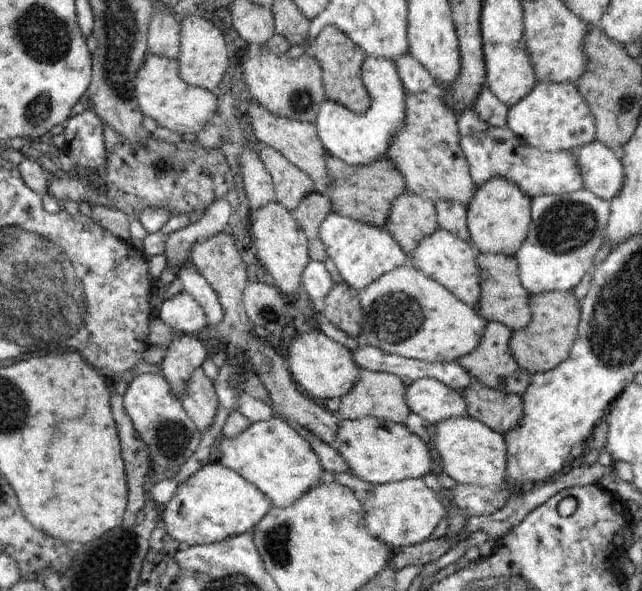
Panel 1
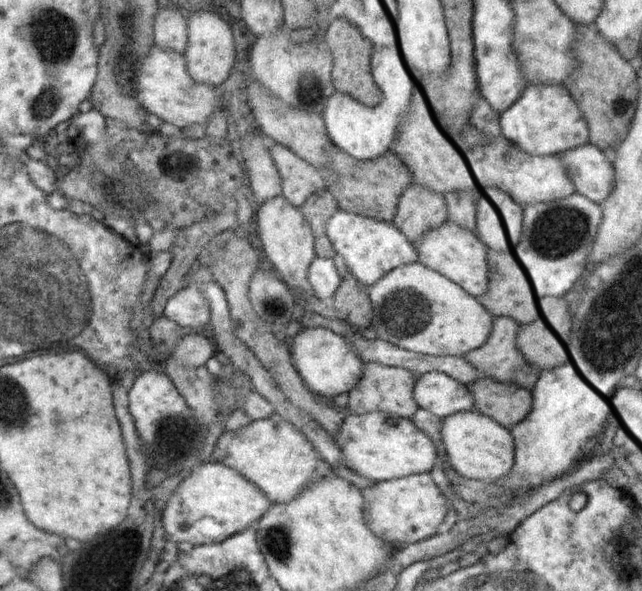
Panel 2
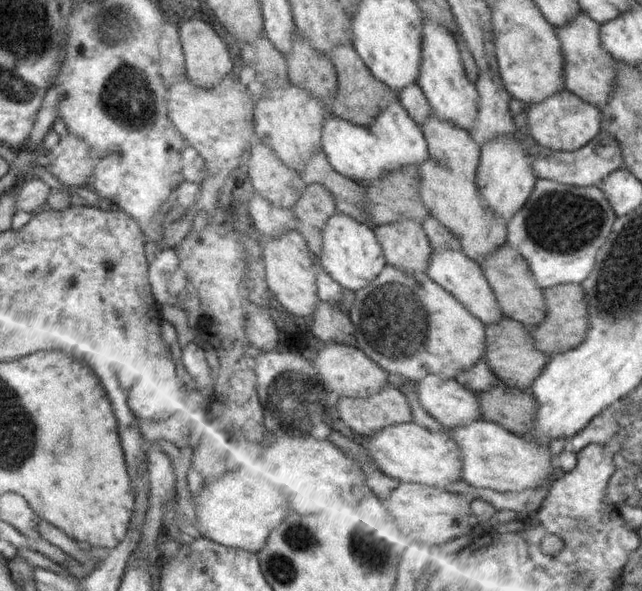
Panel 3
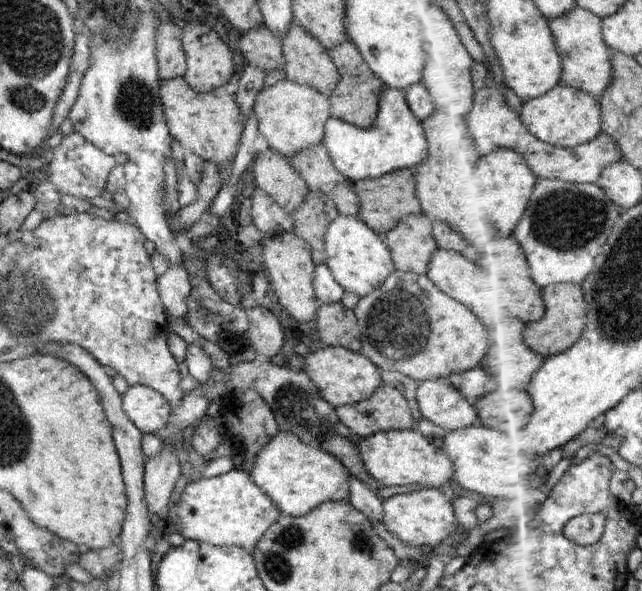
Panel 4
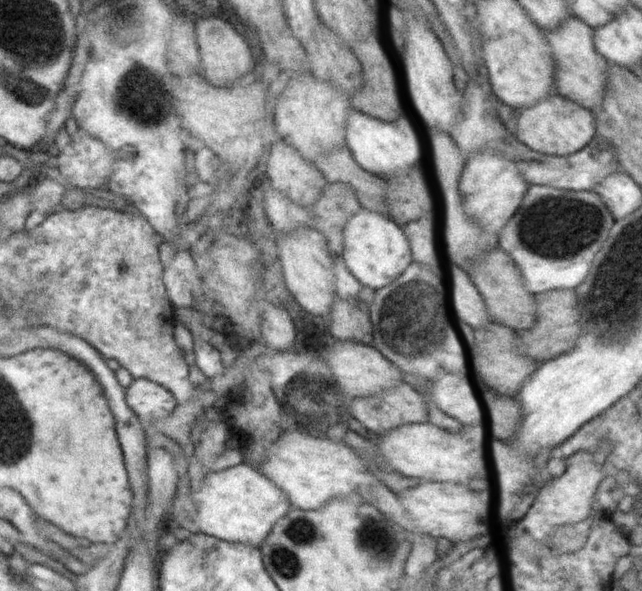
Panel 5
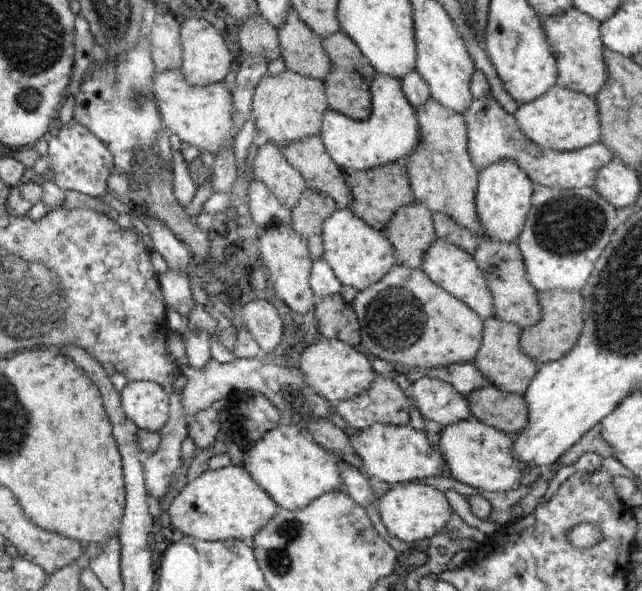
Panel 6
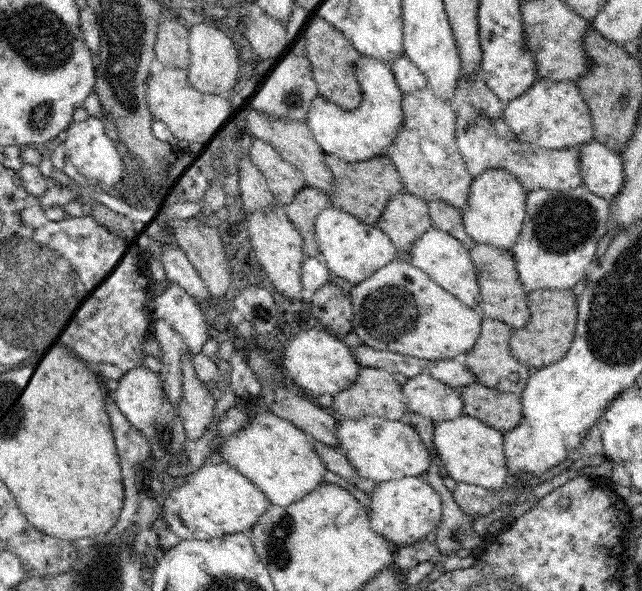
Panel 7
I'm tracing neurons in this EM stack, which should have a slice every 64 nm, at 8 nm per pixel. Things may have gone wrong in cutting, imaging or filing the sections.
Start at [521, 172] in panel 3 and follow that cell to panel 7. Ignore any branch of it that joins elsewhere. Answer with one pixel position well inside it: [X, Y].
[497, 207]

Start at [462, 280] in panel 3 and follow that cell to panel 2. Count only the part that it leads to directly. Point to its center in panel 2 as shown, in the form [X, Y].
[456, 253]

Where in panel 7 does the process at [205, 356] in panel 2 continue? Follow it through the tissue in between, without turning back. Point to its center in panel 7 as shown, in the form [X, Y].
[173, 347]

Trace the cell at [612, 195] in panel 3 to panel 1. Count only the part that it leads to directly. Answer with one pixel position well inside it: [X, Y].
[602, 174]

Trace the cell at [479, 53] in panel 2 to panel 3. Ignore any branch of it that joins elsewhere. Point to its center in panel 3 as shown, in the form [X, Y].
[530, 56]

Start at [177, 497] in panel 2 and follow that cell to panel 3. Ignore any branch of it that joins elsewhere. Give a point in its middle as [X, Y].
[240, 512]

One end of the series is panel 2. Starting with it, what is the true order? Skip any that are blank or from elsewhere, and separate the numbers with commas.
2, 1, 7, 6, 4, 5, 3

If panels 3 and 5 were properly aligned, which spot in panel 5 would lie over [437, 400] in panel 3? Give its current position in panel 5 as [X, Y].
[457, 400]

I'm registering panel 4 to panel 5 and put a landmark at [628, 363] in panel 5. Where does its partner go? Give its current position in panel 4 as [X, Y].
[639, 355]

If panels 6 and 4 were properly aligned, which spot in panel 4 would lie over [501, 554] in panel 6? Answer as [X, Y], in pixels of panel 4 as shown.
[503, 559]

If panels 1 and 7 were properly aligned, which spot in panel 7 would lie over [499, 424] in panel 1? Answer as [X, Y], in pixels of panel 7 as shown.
[497, 422]

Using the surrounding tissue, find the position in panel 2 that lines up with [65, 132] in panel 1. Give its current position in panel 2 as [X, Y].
[69, 130]

